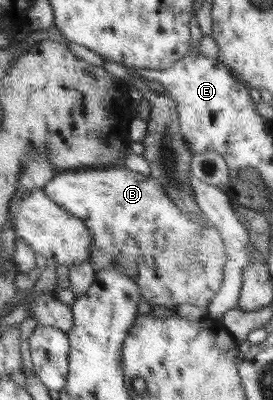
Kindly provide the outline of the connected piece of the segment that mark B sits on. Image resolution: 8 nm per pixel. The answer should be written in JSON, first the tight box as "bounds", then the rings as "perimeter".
{"bounds":[44,165,227,308],"perimeter":[[[113,165],[107,169],[88,167],[57,173],[44,192],[59,207],[82,219],[92,233],[91,266],[97,273],[114,267],[137,284],[141,300],[151,306],[178,308],[183,304],[208,307],[223,282],[223,269],[227,252],[217,228],[209,221],[206,226],[193,216],[184,214],[167,197],[163,186],[151,175],[131,171],[123,165]]]}

